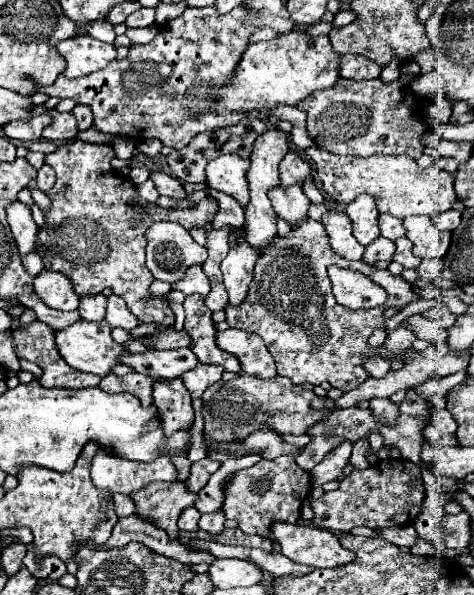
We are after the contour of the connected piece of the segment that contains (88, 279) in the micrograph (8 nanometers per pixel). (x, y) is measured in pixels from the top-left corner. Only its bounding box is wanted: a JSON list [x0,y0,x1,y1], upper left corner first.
[34,140,218,332]

